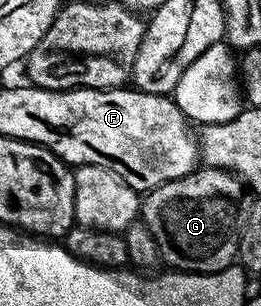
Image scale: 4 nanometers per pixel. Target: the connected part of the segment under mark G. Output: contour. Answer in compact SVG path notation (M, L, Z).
M196 168L172 182L163 182L141 198L141 220L157 240L160 259L172 271L216 274L227 270L239 252L245 186L227 170Z

